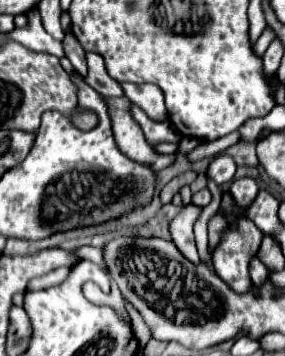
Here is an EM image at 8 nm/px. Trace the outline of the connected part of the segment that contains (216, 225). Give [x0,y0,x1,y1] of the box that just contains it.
[209,214,227,248]

